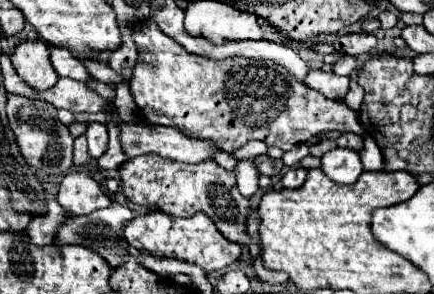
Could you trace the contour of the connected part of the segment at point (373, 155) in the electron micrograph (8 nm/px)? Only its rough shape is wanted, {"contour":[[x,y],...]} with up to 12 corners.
{"contour":[[364,136],[360,152],[364,170],[384,170],[380,148]]}

